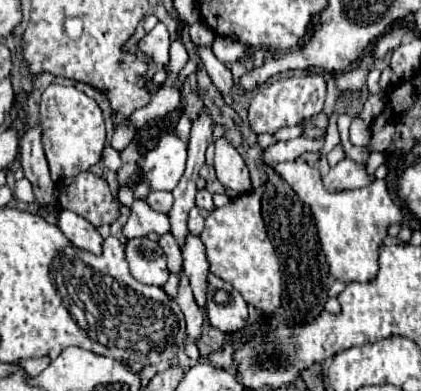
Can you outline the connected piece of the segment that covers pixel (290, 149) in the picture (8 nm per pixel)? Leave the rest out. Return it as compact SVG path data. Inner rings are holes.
M306 135L292 139L292 141L280 141L264 151L264 163L270 167L280 161L294 161L300 153L318 153L324 145L324 139L308 139Z

